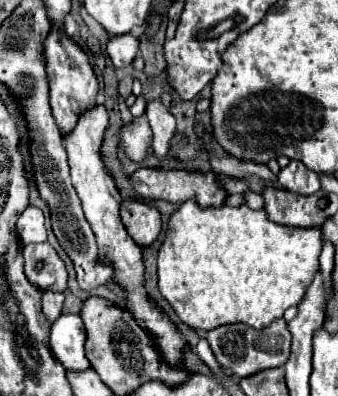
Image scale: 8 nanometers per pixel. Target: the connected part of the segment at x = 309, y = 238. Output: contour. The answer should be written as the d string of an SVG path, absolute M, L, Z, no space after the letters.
M185 201L169 219L167 237L157 257L157 285L179 319L193 329L211 331L227 323L245 323L255 329L265 329L275 319L281 319L285 309L299 305L301 297L305 297L305 291L319 269L321 243L319 227L297 229L279 225L267 217L265 209L253 211L245 205L201 209L195 201Z

